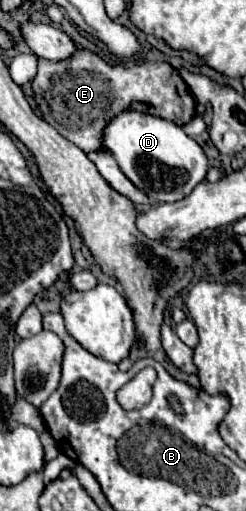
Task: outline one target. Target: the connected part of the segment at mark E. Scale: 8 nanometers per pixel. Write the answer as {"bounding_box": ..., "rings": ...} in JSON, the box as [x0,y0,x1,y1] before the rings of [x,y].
{"bounding_box":[33,50,195,152],"rings":[[[77,50],[75,56],[71,56],[71,60],[63,60],[63,64],[39,60],[33,90],[43,118],[51,126],[61,126],[67,140],[77,142],[79,148],[89,152],[101,148],[99,136],[103,136],[107,120],[123,110],[149,110],[149,114],[171,120],[179,126],[187,124],[195,114],[195,98],[187,84],[169,62],[161,60],[145,60],[135,66],[111,66],[91,52]]]}

